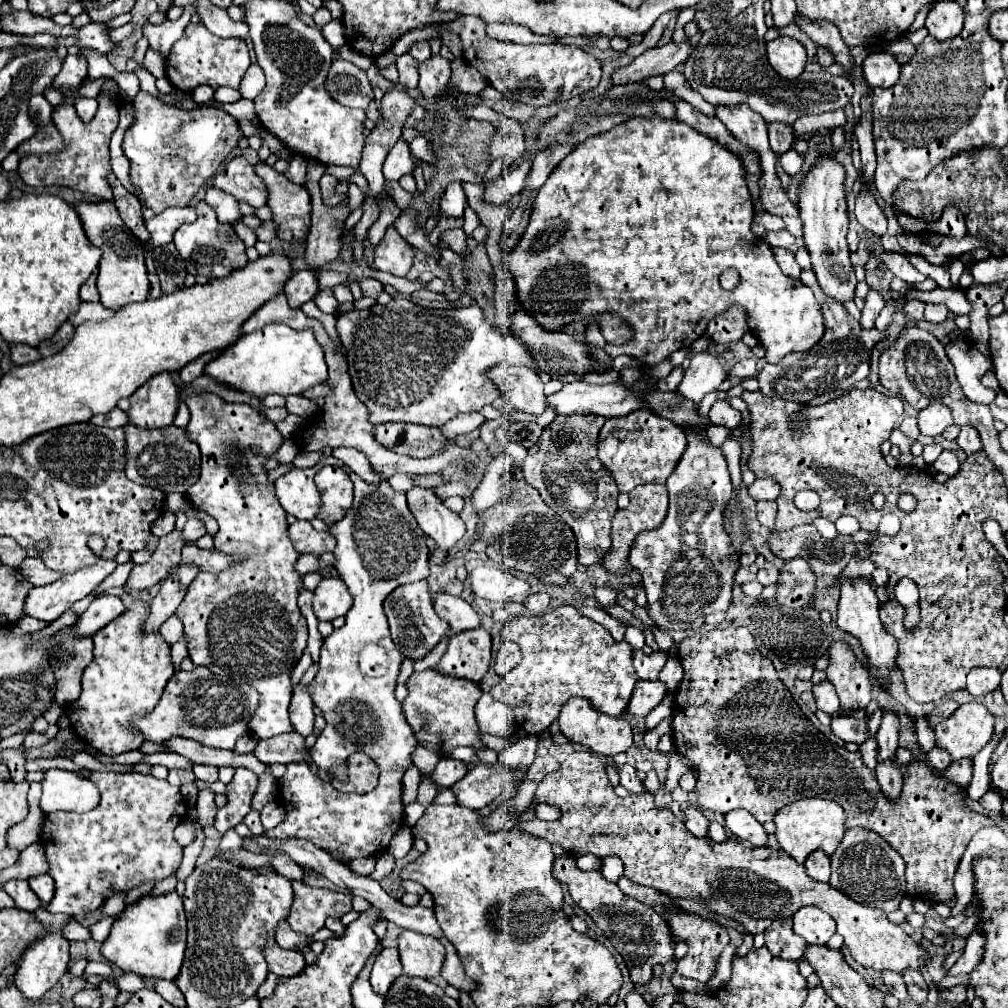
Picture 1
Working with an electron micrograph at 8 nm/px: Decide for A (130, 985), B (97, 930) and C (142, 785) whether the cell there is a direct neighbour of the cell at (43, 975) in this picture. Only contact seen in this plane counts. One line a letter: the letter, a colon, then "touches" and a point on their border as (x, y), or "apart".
A: apart
B: apart
C: touches (58, 912)

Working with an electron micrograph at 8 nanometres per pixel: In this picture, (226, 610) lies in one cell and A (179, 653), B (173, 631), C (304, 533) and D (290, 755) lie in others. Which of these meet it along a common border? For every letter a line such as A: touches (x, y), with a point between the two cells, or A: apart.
A: touches (186, 646)
B: touches (182, 624)
C: touches (291, 541)
D: touches (276, 735)

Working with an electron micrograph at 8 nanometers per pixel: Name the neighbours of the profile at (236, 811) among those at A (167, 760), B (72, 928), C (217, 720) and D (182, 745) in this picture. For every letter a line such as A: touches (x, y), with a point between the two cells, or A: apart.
A: apart
B: apart
C: apart
D: touches (248, 769)

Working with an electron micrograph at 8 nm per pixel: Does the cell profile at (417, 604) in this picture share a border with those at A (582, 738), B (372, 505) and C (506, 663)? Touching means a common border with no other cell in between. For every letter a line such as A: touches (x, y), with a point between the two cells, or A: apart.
A: apart
B: touches (386, 616)
C: apart

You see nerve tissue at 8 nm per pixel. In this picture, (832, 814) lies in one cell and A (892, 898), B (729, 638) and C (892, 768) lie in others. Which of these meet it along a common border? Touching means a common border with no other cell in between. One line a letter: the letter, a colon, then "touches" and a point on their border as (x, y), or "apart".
A: touches (838, 844)
B: touches (817, 797)
C: apart

